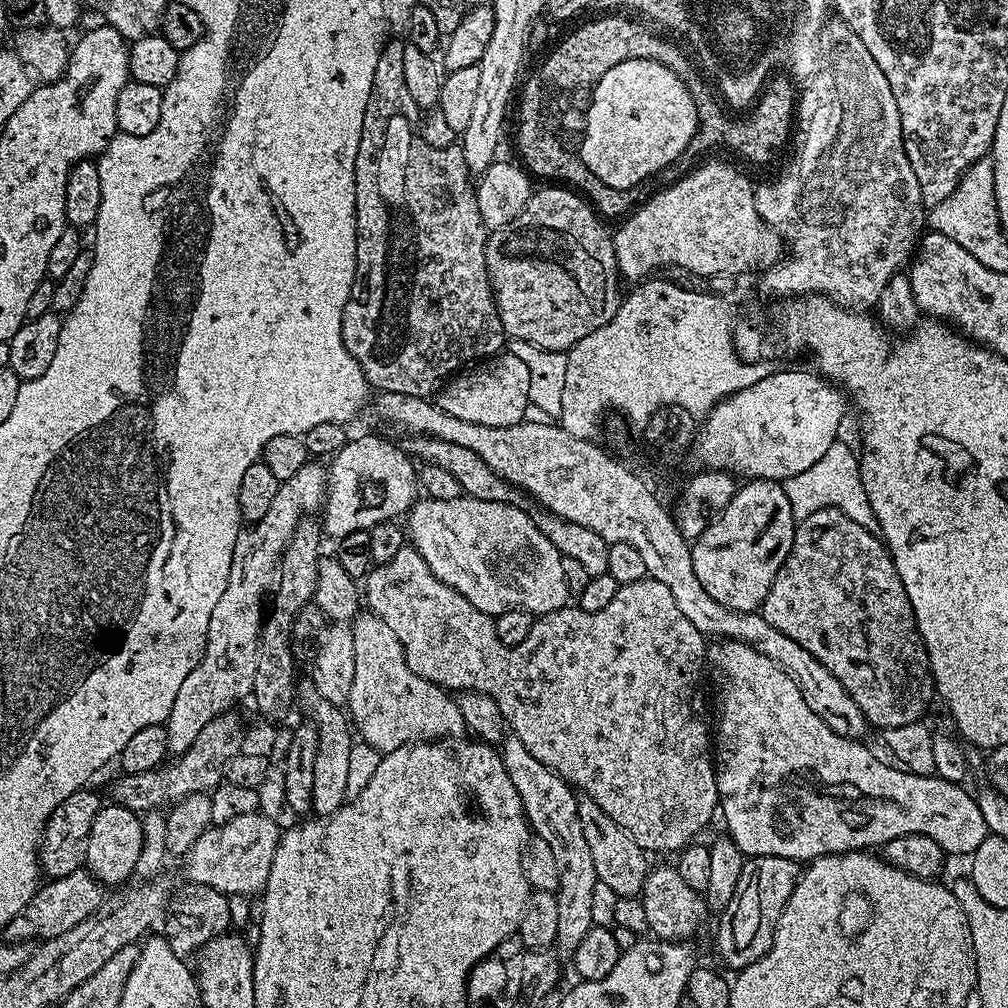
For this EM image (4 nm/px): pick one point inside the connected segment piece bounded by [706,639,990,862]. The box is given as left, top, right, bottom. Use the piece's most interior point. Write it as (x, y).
(789, 787)

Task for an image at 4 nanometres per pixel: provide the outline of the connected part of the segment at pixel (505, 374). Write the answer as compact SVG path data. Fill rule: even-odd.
M497 354L479 361L460 375L449 379L435 397L435 404L443 412L454 414L454 418L463 418L466 422L478 422L478 426L495 428L514 426L525 419L524 411L530 408L530 371L520 358ZM464 374L465 376L460 376Z

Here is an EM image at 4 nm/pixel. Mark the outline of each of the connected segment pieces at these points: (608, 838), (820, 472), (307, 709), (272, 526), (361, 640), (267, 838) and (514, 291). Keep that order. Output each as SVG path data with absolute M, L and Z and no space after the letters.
M589 796L579 797L578 818L582 822L582 831L594 862L597 881L603 887L605 884L613 892L613 897L636 896L643 889L644 880L650 871L650 864L644 861L646 856L638 842L634 842L634 838L630 838L630 834L626 834L626 830L622 830L622 826L618 826L618 822L614 822L614 818L610 818L610 814L606 814L602 806L598 806L598 802L594 802Z
M843 440L832 443L822 458L809 470L783 481L783 486L784 493L790 501L791 512L797 521L805 520L818 510L838 508L864 529L875 533L880 529L877 519L874 518L873 507L870 506L865 488L862 486L859 457Z
M304 678L299 681L298 708L308 715L305 716L307 723L313 724L318 730L318 754L314 754L312 812L317 817L329 816L339 810L347 801L346 782L349 781L354 728L345 709L334 702L326 702L326 698L322 698L322 694L318 694L311 679Z
M323 463L304 464L294 478L281 483L266 514L241 527L234 542L234 558L230 558L226 590L222 590L214 614L210 614L204 653L198 666L186 674L166 721L169 753L188 751L207 723L223 712L235 709L239 700L247 701L251 697L254 670L258 670L260 628L264 625L266 601L280 578L280 559L301 519L321 511L327 483L328 474Z
M361 610L350 627L354 634L354 683L346 712L363 743L383 754L407 744L444 742L447 736L465 735L462 710L455 699L440 685L418 678L410 670L402 644L380 618Z
M263 811L242 814L234 822L217 824L208 828L182 864L188 871L187 879L193 884L210 886L229 898L263 893L270 878L270 866L274 862L274 850L280 840L281 825L276 825Z
M537 187L533 191L532 197L528 199L526 206L522 210L522 214L518 214L518 218L514 218L514 222L510 222L501 228L491 229L488 243L484 245L484 249L488 259L492 291L496 297L496 309L500 312L500 317L502 318L505 337L532 343L534 346L544 348L546 351L567 353L569 348L574 347L582 338L586 338L586 334L594 334L594 330L606 326L606 322L610 322L610 318L614 318L622 299L622 291L620 292L622 277L616 271L616 255L614 254L609 229L606 230L600 225L600 222L602 222L601 217L594 211L593 205L584 196L569 190L567 187L546 187L550 188Z

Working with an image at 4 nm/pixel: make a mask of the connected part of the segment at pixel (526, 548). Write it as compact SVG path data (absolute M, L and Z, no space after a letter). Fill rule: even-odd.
M461 495L449 500L417 499L407 513L406 536L411 547L422 554L426 566L446 586L458 590L466 602L478 606L487 616L495 617L511 608L521 608L539 618L569 603L570 593L566 586L566 574L562 574L562 556L538 530L531 515L515 504L503 504L497 500L479 500L473 496Z

